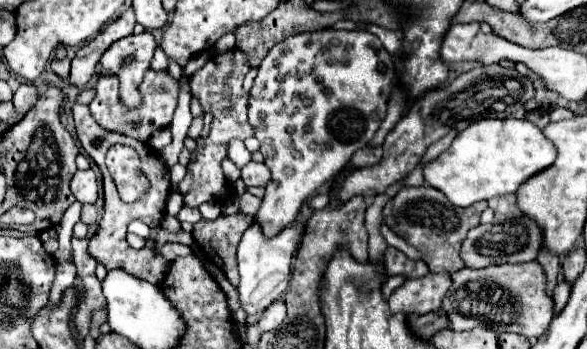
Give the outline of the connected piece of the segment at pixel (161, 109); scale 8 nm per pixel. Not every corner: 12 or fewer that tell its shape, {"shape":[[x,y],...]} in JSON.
{"shape":[[149,68],[140,110],[118,104],[118,76],[100,76],[94,120],[148,142],[168,128],[180,82]]}

